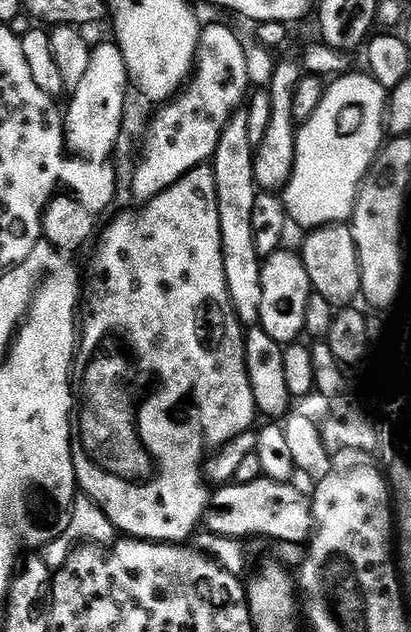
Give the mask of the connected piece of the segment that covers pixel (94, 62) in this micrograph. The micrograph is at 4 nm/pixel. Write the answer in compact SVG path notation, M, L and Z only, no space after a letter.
M116 43L101 44L90 54L90 65L79 86L69 96L69 109L63 112L65 143L74 157L96 162L108 161L125 120L125 87L130 87L129 71Z

